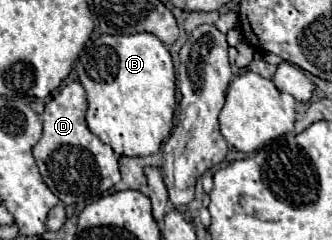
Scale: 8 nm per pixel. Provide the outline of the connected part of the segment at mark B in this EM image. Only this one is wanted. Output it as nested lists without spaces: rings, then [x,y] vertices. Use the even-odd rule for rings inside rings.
[[[147,32],[125,34],[125,36],[101,34],[97,40],[91,40],[85,46],[85,50],[81,52],[75,64],[75,70],[89,100],[89,110],[87,110],[89,130],[101,142],[109,144],[117,156],[149,156],[161,148],[163,140],[169,136],[173,128],[177,96],[175,96],[175,68],[171,54],[155,34],[147,34]]]

